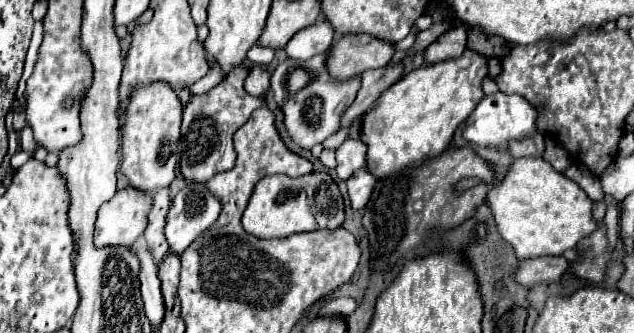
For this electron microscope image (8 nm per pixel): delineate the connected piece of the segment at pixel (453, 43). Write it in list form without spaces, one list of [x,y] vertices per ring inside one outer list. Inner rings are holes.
[[[454,27],[448,29],[448,33],[440,35],[428,49],[424,51],[424,61],[426,63],[440,63],[444,59],[456,59],[464,53],[466,49],[466,29],[464,27]]]

